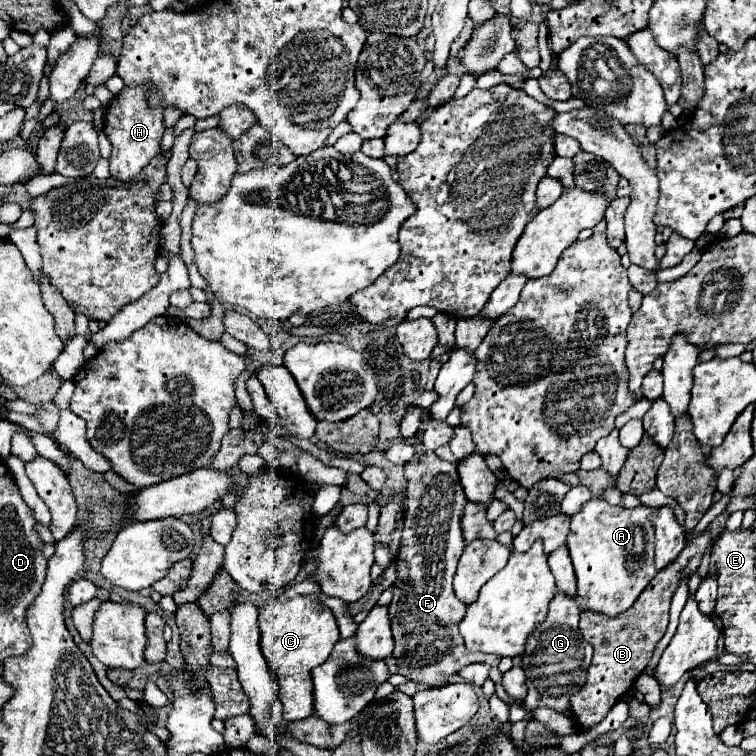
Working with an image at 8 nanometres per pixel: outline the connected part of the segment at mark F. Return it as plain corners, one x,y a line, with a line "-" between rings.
424,453
406,463
404,469
408,479
406,519
398,547
398,581
392,585
394,599
390,603
390,621
396,643
394,657
402,675
410,677
414,683
438,687
444,685
452,673
458,673
470,663
498,665
500,657
466,651
462,637
456,633
458,623
466,613
466,605
456,597
452,577
466,545
460,517
468,503
456,465
440,461
434,453

